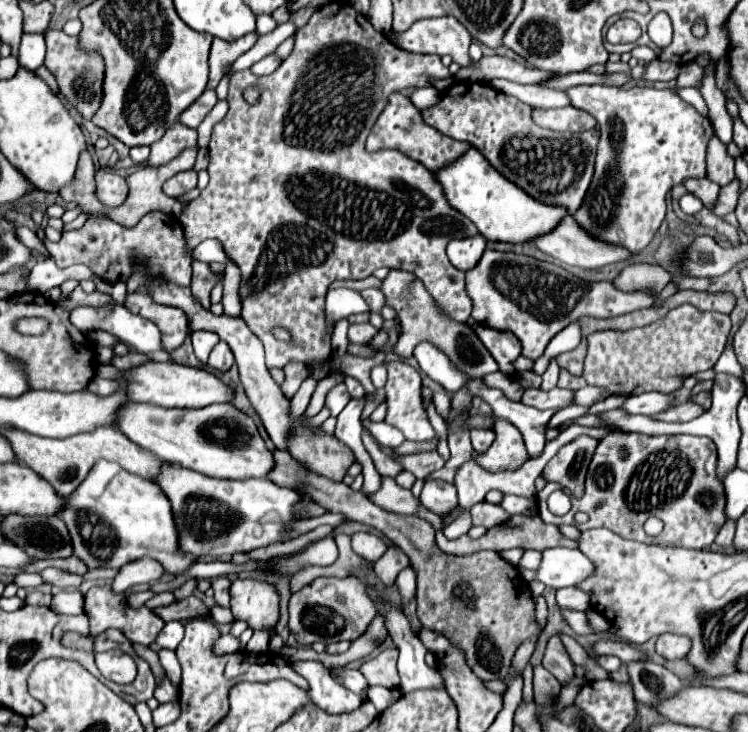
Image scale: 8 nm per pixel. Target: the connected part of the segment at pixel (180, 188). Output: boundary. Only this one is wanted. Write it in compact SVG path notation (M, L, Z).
M190 170L190 172L180 172L180 174L176 174L174 178L170 178L170 180L164 184L164 192L166 192L168 196L174 196L174 198L184 196L186 192L190 192L190 190L194 190L194 188L196 188L196 172L194 172L194 170Z

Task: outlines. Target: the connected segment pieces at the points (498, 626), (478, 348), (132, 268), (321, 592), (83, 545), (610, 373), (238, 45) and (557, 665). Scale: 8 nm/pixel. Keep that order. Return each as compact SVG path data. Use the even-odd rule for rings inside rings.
M274 450L274 460L276 466L274 472L270 472L274 484L302 490L328 512L340 512L348 520L374 526L410 558L418 574L416 600L420 624L446 634L454 648L464 652L466 664L478 678L496 680L494 674L506 674L518 646L530 636L542 634L528 582L518 574L516 566L506 562L498 552L478 552L470 556L442 554L434 542L434 526L430 522L382 512L362 492L352 492L344 482L334 482L322 474L310 472L288 452Z
M390 270L390 274L382 282L382 292L386 296L386 304L392 306L398 312L398 318L400 318L400 324L402 324L398 344L394 346L394 350L402 358L411 357L416 344L426 340L426 342L434 344L436 348L440 348L450 358L450 362L460 372L464 372L468 378L482 378L482 376L498 370L496 360L486 350L486 346L480 342L480 338L476 336L474 328L470 324L466 324L466 322L456 322L448 314L446 316L440 314L440 310L438 310L440 306L428 294L428 290L424 288L422 280L418 280L414 274L404 272L404 270Z
M148 212L134 228L122 228L120 224L112 224L112 220L90 220L80 230L62 232L60 242L52 244L46 240L48 252L54 256L58 268L68 268L74 264L88 266L100 280L116 284L128 282L128 278L136 272L136 260L144 258L148 272L152 276L162 278L164 282L176 286L190 286L192 278L192 252L186 248L186 238L182 232L182 224L178 218L166 216L162 212Z
M348 576L342 580L318 578L300 592L292 594L288 610L288 630L294 634L300 646L312 646L314 642L330 644L338 640L356 640L378 616L378 610L366 592L366 584L356 576Z
M100 460L90 470L90 476L86 476L86 480L68 498L60 518L70 530L74 554L90 568L122 568L128 562L148 556L158 560L168 574L180 576L196 562L196 556L180 550L172 506L162 488L126 472L114 462ZM80 514L84 514L86 524L90 524L90 534L86 538L80 532Z
M690 304L668 312L662 320L630 332L596 332L588 338L584 378L590 386L604 386L610 394L642 394L648 390L676 392L684 378L710 370L724 352L730 334L730 316L700 312Z
M248 32L248 34L244 34L242 38L236 38L236 40L214 38L212 50L210 50L210 80L208 80L208 88L216 88L218 86L218 82L226 74L226 68L232 66L232 62L240 54L244 54L248 48L252 48L256 38L258 38L258 32Z
M553 636L549 639L542 666L550 674L554 674L560 684L568 684L575 677L575 665L570 662L559 636Z

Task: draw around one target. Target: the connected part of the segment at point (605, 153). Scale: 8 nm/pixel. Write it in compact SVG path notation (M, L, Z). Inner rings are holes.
M692 62L692 64L682 66L676 86L674 86L674 88L666 88L666 90L656 90L656 88L648 88L648 86L644 86L644 88L642 88L642 86L634 86L634 88L574 86L574 88L568 88L568 90L566 90L566 96L570 98L570 104L572 104L574 108L580 108L580 110L590 112L590 114L598 120L598 128L600 128L600 144L598 144L598 156L596 156L596 170L594 170L594 178L592 178L592 184L590 184L590 192L586 194L586 200L584 200L582 208L572 214L572 216L582 224L582 228L586 228L592 236L596 236L596 238L600 238L600 240L606 240L606 242L610 242L610 244L622 244L622 246L628 248L630 252L640 252L640 250L644 250L644 248L652 242L652 238L654 238L658 226L660 226L662 220L664 220L664 214L666 214L666 194L668 194L674 186L684 184L684 182L690 180L690 178L696 178L696 180L706 178L706 144L708 144L710 136L714 134L714 128L712 128L712 124L708 122L708 118L700 116L688 102L684 102L684 100L678 96L678 90L680 90L680 88L688 88L688 86L698 88L698 86L702 84L702 78L704 78L704 66L698 64L698 62Z

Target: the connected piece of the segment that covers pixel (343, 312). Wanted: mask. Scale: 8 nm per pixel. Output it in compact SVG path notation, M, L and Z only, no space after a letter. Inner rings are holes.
M336 288L328 290L326 294L326 322L330 328L334 328L340 320L348 318L350 314L360 314L368 312L368 306L360 292L350 290L350 288Z

